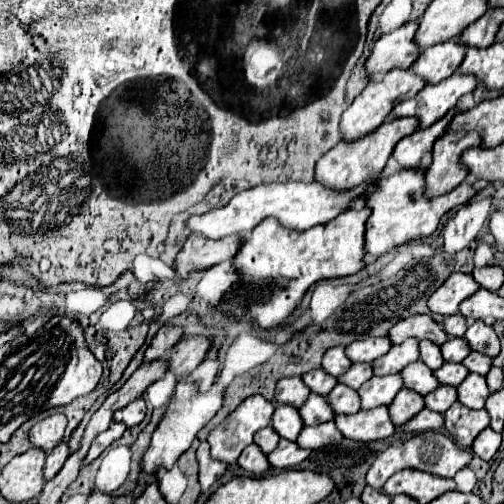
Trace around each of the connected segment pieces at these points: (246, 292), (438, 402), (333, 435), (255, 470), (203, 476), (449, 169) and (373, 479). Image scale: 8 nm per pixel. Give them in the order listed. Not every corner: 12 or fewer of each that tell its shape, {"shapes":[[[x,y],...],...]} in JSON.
{"shapes":[[[370,208],[288,232],[264,218],[220,308],[278,328],[312,284],[364,268]],[[440,386],[426,408],[444,414],[458,400],[456,386]],[[334,420],[306,426],[298,444],[302,448],[322,448],[338,444],[342,432]],[[256,444],[244,448],[238,466],[254,476],[270,470],[268,454]],[[208,442],[198,448],[202,490],[220,482],[226,464],[210,456]],[[476,132],[444,134],[424,170],[426,198],[450,192],[468,172],[460,152]],[[442,432],[392,444],[370,466],[380,490],[392,474],[416,468],[452,478],[472,450]]]}

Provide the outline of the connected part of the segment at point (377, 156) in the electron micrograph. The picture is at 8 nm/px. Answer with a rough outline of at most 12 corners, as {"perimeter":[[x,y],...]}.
{"perimeter":[[388,120],[362,142],[340,142],[314,182],[346,192],[374,180],[394,144],[418,128]]}

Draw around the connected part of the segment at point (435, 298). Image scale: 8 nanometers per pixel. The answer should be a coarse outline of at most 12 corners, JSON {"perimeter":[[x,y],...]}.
{"perimeter":[[454,272],[430,296],[432,312],[450,316],[480,288],[472,274]]}

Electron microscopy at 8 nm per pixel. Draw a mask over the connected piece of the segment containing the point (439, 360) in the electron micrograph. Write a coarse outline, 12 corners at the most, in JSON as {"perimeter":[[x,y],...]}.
{"perimeter":[[420,342],[420,360],[432,370],[444,364],[440,346]]}

